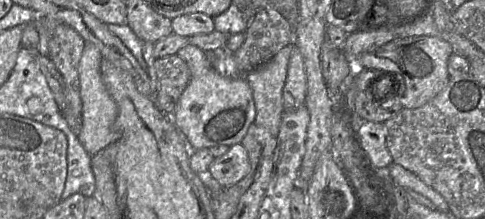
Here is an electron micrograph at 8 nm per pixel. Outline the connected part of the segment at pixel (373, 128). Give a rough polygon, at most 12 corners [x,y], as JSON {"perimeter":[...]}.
{"perimeter":[[358,121],[357,138],[373,167],[393,158],[384,123]]}

